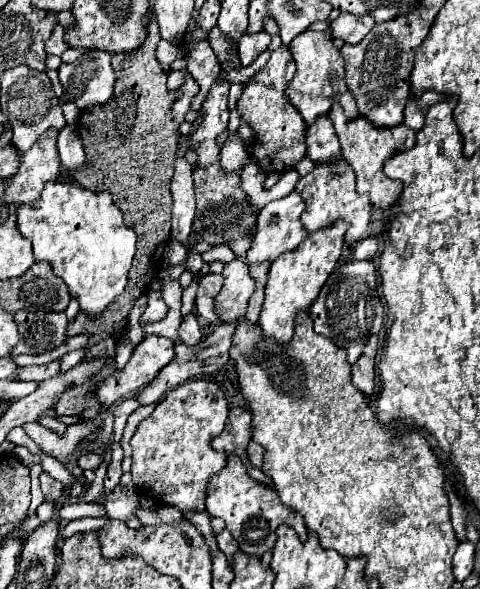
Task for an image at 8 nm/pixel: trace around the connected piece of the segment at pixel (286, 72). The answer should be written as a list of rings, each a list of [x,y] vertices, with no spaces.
[[[280,46],[272,52],[268,64],[256,72],[248,86],[242,90],[242,96],[236,102],[236,110],[240,114],[240,122],[246,122],[254,134],[250,144],[250,156],[260,166],[262,172],[276,172],[282,174],[292,170],[306,154],[306,124],[300,118],[300,112],[290,104],[286,96],[286,88],[296,74],[296,62],[292,58],[290,46]]]

